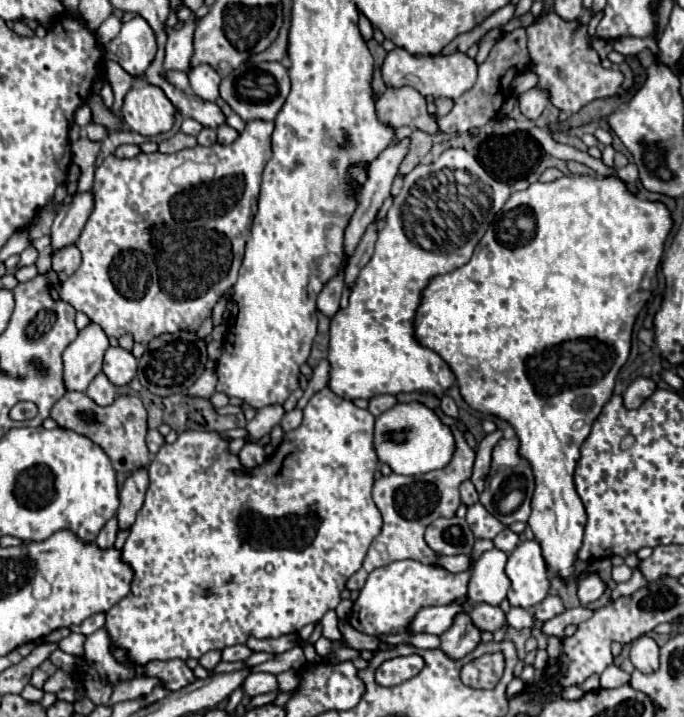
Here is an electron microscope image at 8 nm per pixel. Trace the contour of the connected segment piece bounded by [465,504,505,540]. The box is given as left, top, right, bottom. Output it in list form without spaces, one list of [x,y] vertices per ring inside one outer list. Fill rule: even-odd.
[[[481,504],[469,506],[465,520],[467,520],[471,532],[473,532],[477,538],[489,538],[489,540],[493,540],[495,534],[499,534],[499,530],[505,528],[505,526],[503,526],[495,516],[491,516]]]

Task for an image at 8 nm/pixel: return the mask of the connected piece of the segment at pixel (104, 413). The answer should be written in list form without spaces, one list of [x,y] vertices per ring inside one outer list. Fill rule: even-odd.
[[[67,392],[61,400],[55,402],[51,410],[51,418],[67,430],[83,434],[91,438],[95,444],[103,448],[103,452],[111,458],[111,464],[117,472],[133,472],[139,468],[147,468],[151,464],[149,450],[145,446],[147,434],[147,412],[142,401],[136,396],[118,396],[111,406],[95,406],[87,394]]]

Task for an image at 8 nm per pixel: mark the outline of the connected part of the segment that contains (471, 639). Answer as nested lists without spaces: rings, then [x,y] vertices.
[[[457,614],[451,630],[441,634],[441,650],[453,658],[459,660],[463,656],[467,656],[471,650],[475,650],[475,646],[479,644],[479,628],[471,622],[469,614]]]

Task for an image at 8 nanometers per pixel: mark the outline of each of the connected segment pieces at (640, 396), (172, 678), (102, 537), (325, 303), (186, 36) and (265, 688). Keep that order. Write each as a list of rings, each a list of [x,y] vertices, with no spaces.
[[[637,378],[625,392],[623,392],[623,406],[625,408],[639,408],[655,390],[655,382],[649,378]]]
[[[171,660],[171,662],[151,662],[151,666],[133,666],[137,672],[143,672],[147,676],[161,678],[169,690],[179,690],[191,682],[195,682],[195,676],[191,668],[185,662]]]
[[[111,518],[107,524],[105,524],[105,528],[101,530],[101,534],[97,536],[97,540],[95,540],[95,544],[99,546],[99,548],[113,548],[113,542],[115,542],[115,536],[117,536],[117,518]]]
[[[337,274],[331,278],[331,282],[325,284],[325,288],[321,290],[321,294],[317,298],[317,308],[323,316],[333,318],[337,314],[341,292],[343,292],[343,274]]]
[[[191,16],[189,22],[183,26],[167,32],[167,44],[165,44],[165,70],[183,70],[187,72],[187,62],[191,60],[191,34],[195,28],[195,18]]]
[[[257,672],[257,674],[249,674],[243,682],[243,692],[253,698],[257,694],[265,694],[265,692],[273,692],[277,690],[277,678],[273,674],[267,672]]]

